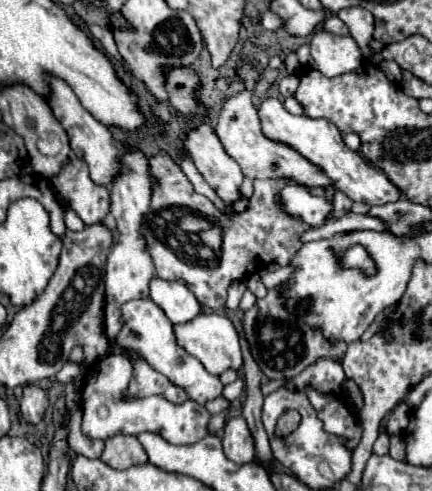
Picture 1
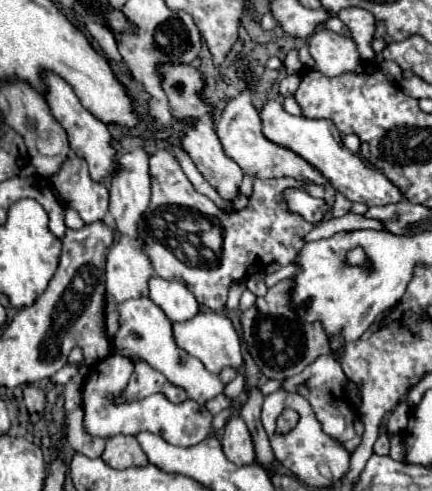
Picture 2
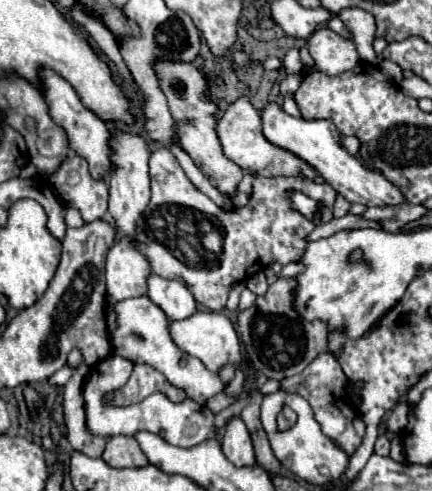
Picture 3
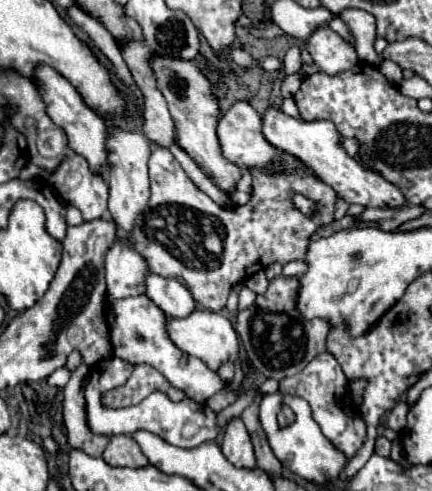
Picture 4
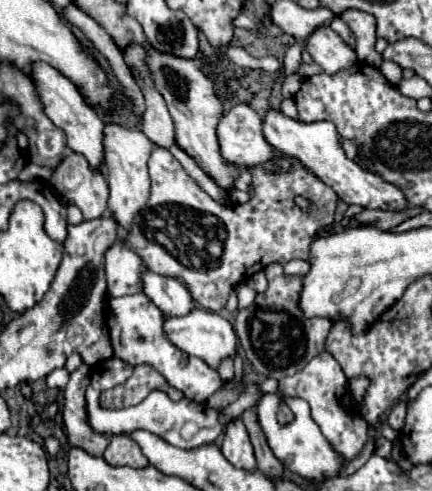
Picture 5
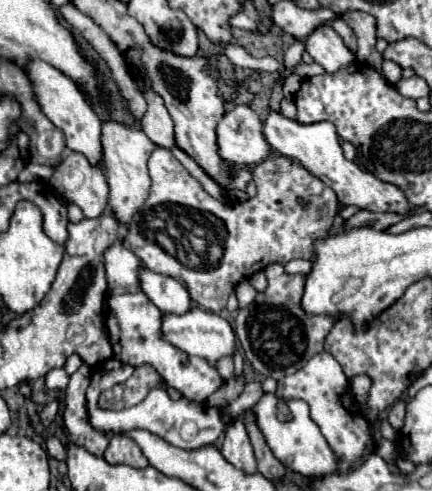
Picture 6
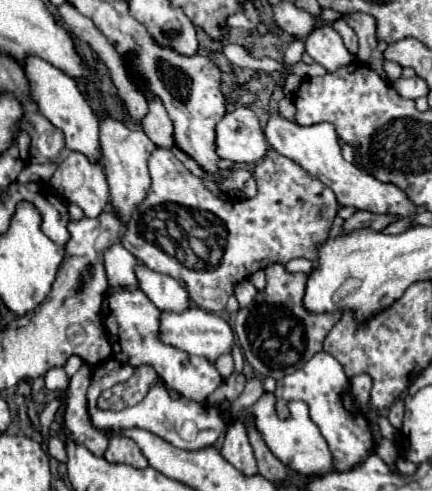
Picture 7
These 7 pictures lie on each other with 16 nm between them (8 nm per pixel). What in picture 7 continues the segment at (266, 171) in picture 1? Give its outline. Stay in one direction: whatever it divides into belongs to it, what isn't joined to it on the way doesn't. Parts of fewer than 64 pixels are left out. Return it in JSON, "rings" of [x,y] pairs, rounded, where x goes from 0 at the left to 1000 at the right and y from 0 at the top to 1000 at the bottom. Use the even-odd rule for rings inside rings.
{"rings":[[[569,216],[523,228],[500,253],[500,297],[509,322],[551,334],[593,334],[611,326],[620,310],[597,236]]]}

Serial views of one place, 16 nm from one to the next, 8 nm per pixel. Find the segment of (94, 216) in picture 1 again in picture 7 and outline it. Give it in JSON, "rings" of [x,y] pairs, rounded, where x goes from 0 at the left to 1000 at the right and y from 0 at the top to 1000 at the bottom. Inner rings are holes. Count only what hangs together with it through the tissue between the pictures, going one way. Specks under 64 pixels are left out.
{"rings":[[[162,310],[130,342],[125,358],[116,363],[116,379],[157,411],[181,415],[194,428],[199,444],[222,444],[250,420],[250,371],[231,334],[213,334],[194,314]]]}

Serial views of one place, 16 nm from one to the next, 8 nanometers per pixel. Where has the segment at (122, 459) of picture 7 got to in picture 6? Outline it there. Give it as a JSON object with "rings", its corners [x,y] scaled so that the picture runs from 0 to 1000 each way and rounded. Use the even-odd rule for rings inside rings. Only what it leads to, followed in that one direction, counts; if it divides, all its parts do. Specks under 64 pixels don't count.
{"rings":[[[287,884],[255,892],[255,904],[241,921],[241,937],[255,945],[292,945],[306,953],[338,953],[343,949],[343,937],[329,925],[329,916],[319,912],[319,904]]]}

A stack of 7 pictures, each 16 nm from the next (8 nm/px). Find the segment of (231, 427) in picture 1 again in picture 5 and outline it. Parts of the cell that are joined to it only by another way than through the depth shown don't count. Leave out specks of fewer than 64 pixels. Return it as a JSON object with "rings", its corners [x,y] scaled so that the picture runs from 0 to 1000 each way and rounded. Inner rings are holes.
{"rings":[[[542,851],[523,876],[519,876],[519,900],[514,900],[514,925],[528,941],[537,941],[546,953],[565,957],[593,957],[593,933],[588,916],[574,892],[574,880],[565,872],[565,859],[556,851]]]}

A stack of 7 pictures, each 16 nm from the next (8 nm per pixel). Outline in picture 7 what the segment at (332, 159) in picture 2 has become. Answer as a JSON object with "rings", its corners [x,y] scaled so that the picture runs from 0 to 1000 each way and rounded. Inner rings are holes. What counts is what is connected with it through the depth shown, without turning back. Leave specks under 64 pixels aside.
{"rings":[[[625,232],[620,248],[611,257],[611,277],[620,281],[625,297],[644,314],[681,326],[722,363],[731,363],[745,375],[755,375],[759,383],[769,383],[787,420],[824,420],[829,428],[852,428],[852,432],[944,432],[944,424],[963,424],[940,403],[940,395],[926,383],[917,383],[912,375],[880,371],[861,354],[833,346],[824,334],[801,330],[792,322],[792,301],[787,301],[773,253],[764,253],[764,248],[694,257],[681,244],[662,244],[648,232]]]}

